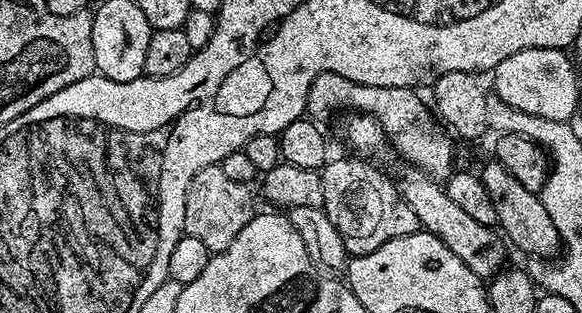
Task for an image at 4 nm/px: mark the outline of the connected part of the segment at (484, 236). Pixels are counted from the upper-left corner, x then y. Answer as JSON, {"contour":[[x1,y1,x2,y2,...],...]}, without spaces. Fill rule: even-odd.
{"contour":[[408,170,404,177,399,177,398,187,402,198,406,198,410,210,418,214,421,229,434,234,434,238,450,246,452,253,458,254,458,258,462,258,462,262,466,262,466,266,470,266,473,274,481,280,491,281,492,277,499,274,505,267,504,248,506,249,506,244,501,233,482,226,482,222,474,222,474,218,467,216,431,176,419,170]]}

